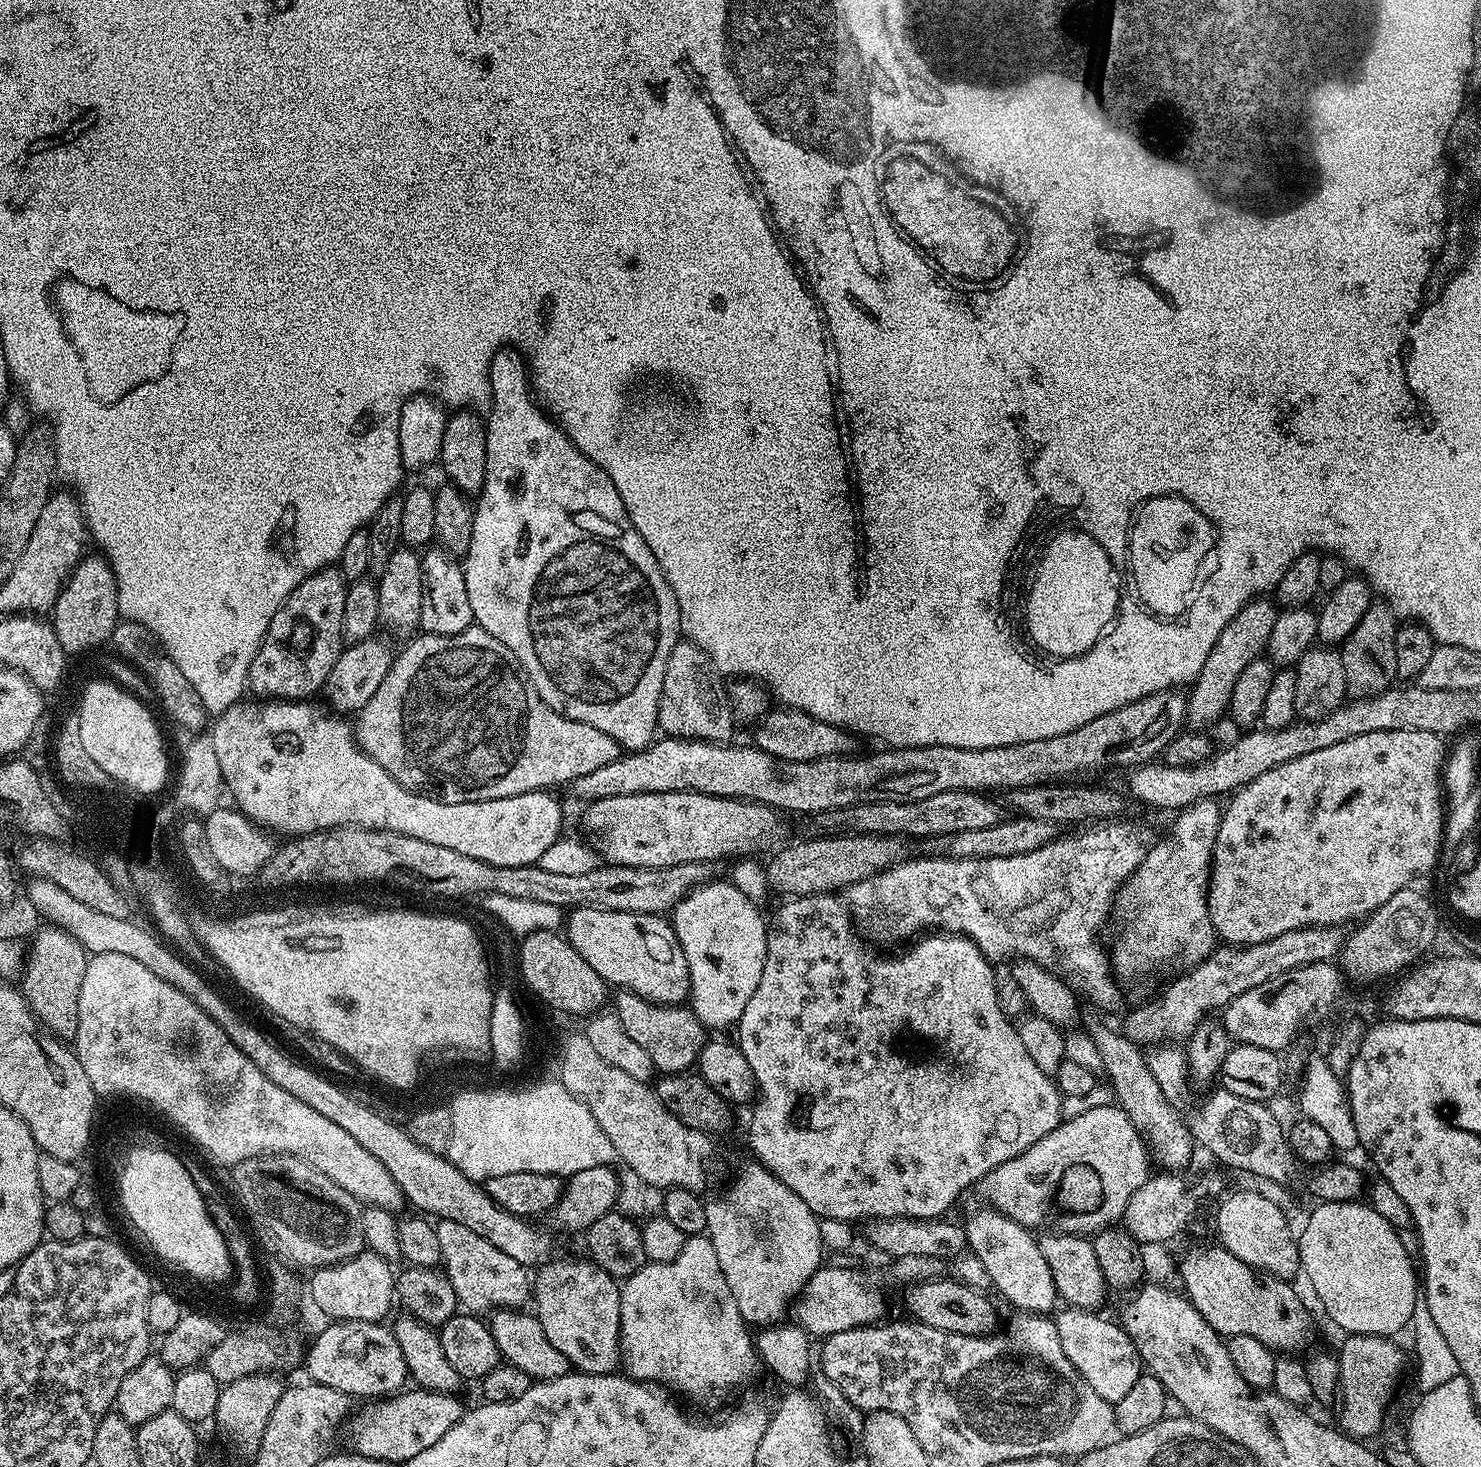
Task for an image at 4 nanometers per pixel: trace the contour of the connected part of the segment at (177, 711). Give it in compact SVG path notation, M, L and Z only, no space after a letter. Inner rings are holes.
M121 619L112 632L110 644L111 647L116 647L114 649L116 656L125 663L131 664L148 681L155 699L157 701L160 699L161 706L188 731L188 734L199 734L205 731L206 713L198 698L198 690L194 690L194 686L190 686L186 674L182 674L182 670L178 670L178 666L174 666L174 662L168 657L167 652L156 641L156 636L150 634L150 630L146 630L146 626L133 620Z

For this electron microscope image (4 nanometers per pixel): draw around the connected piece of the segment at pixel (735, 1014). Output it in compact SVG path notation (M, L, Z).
M723 878L711 880L682 898L682 902L678 902L670 913L672 929L682 946L682 954L686 954L686 966L690 966L690 1007L708 1030L739 1025L746 1002L750 1002L754 990L758 990L762 966L766 962L766 916L756 909L759 908L757 901L752 900L739 883L729 883Z

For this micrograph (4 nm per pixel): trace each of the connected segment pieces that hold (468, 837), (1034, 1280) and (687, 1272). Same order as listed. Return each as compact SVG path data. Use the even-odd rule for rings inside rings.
M282 700L279 702L252 702L256 704L244 704L237 702L231 704L225 712L219 713L215 717L216 725L211 725L210 735L213 738L215 753L218 754L218 763L221 766L224 787L232 792L231 803L240 809L243 816L249 816L255 824L259 824L265 830L275 830L277 833L285 832L285 837L295 838L305 836L311 832L321 832L323 828L342 828L345 826L355 826L358 828L377 828L387 832L397 832L406 834L410 838L422 838L426 842L434 842L438 846L450 846L450 850L458 850L458 854L466 854L470 858L478 858L487 864L494 866L526 866L527 864L539 865L542 854L554 846L556 840L561 839L560 827L564 824L564 812L560 809L558 801L552 797L553 793L548 790L539 792L527 792L518 794L510 798L494 798L493 800L483 800L482 802L454 802L447 804L441 800L432 800L428 796L422 796L419 792L411 792L408 788L403 788L394 777L386 774L378 762L374 762L367 754L360 750L356 743L354 728L347 719L325 710L323 707L315 708L312 702L301 702L298 700Z
M983 1207L970 1209L968 1217L962 1220L971 1255L976 1257L981 1269L984 1267L989 1282L1013 1304L1013 1309L1051 1313L1057 1307L1058 1297L1050 1266L1046 1266L1046 1258L1042 1258L1037 1237L998 1209Z
M707 1235L689 1236L682 1246L682 1254L674 1258L674 1262L661 1264L647 1263L627 1280L620 1289L620 1359L622 1368L633 1380L659 1382L677 1393L685 1392L688 1396L712 1396L715 1392L728 1392L736 1388L752 1371L758 1367L758 1355L754 1347L753 1337L749 1334L749 1325L745 1324L738 1310L738 1302L734 1302L734 1294L730 1294L730 1286L726 1286L726 1278L722 1274L722 1266L718 1262L718 1254L714 1254L714 1246Z

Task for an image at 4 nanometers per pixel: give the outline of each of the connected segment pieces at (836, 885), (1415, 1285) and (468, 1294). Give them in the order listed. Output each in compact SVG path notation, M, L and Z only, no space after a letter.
M820 834L808 839L812 840L800 840L774 853L772 861L767 861L767 883L773 889L776 887L793 897L836 894L847 890L851 884L884 872L894 864L903 864L910 856L909 841L903 836Z
M1320 1202L1308 1216L1304 1229L1299 1229L1298 1246L1300 1269L1305 1275L1327 1316L1343 1333L1394 1336L1411 1323L1414 1304L1420 1294L1420 1278L1416 1264L1397 1232L1382 1214L1364 1202Z
M437 1219L434 1227L438 1236L443 1271L454 1286L454 1294L469 1313L491 1314L501 1308L520 1310L530 1300L530 1272L510 1254L502 1254L498 1246L490 1246L486 1238L478 1238L474 1230L466 1230L458 1222Z

